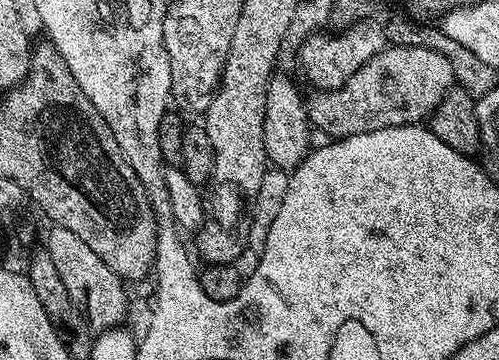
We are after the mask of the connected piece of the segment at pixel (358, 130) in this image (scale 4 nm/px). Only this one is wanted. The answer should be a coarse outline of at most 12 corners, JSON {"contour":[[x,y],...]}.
{"contour":[[433,48],[377,52],[315,90],[328,139],[430,119],[456,85]]}

